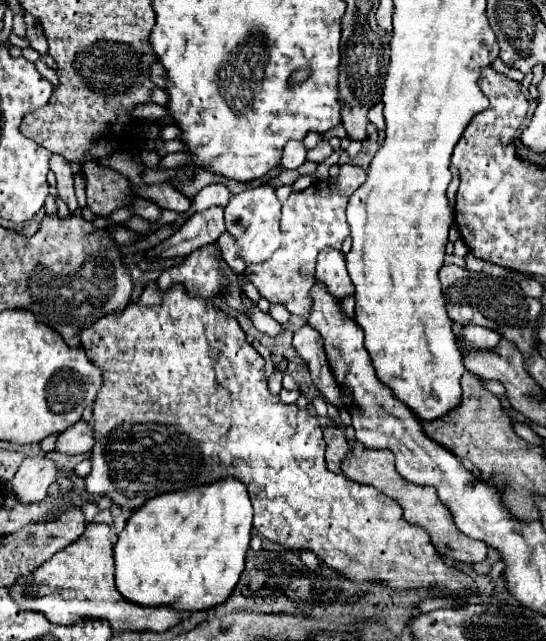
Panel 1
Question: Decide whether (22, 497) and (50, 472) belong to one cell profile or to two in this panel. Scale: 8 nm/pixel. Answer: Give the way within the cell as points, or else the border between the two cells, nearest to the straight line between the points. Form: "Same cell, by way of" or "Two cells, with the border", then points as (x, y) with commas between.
Same cell, by way of (35, 482)

